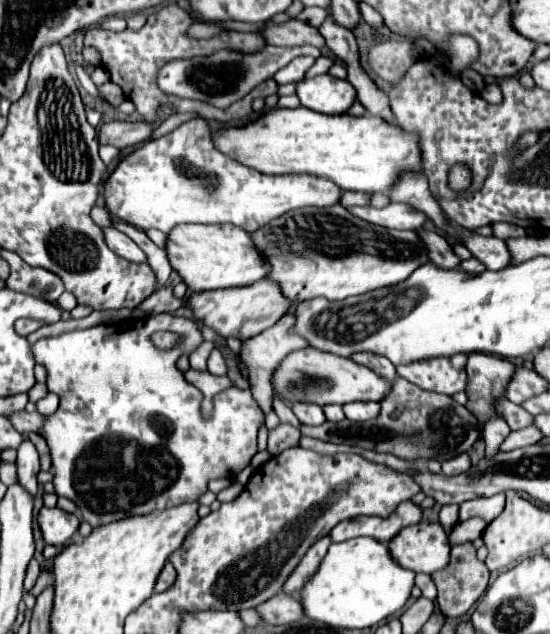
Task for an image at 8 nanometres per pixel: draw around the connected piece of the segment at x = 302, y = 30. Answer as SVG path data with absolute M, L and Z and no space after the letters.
M290 19L284 23L266 23L258 33L270 45L284 45L284 47L314 45L318 49L324 47L324 39L318 33L318 29L314 29L308 23L302 23L298 19Z

